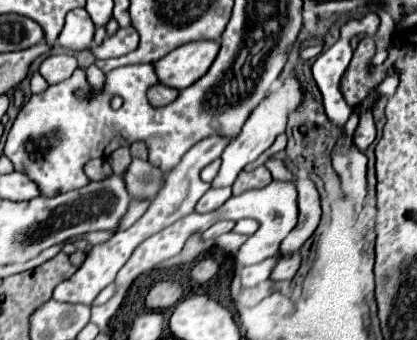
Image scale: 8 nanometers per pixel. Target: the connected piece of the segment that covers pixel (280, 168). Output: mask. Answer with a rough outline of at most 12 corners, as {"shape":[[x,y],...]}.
{"shape":[[282,159],[268,161],[276,181],[296,183],[296,175]]}

